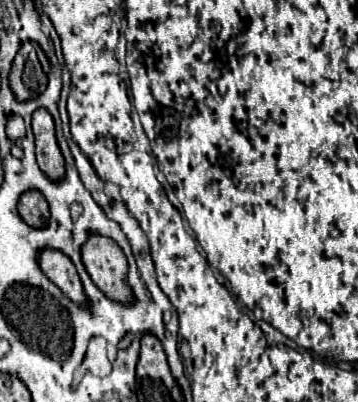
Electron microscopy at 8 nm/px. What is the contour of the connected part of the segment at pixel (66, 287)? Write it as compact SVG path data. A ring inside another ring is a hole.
M41 250L39 254L39 264L45 276L59 286L59 290L73 300L75 304L81 304L81 308L89 308L89 300L85 300L85 290L81 284L81 278L77 276L77 270L73 262L59 250Z

